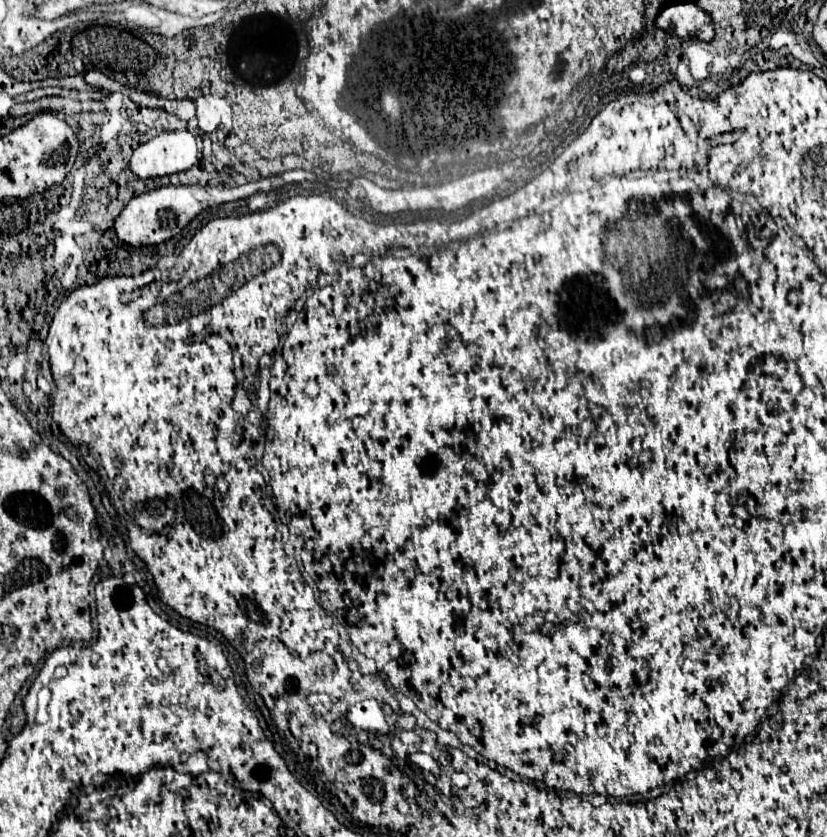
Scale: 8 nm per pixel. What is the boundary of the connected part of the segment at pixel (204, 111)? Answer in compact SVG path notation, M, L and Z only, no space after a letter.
M203 95L195 99L197 105L197 121L199 129L205 133L213 133L225 117L231 117L231 107L223 97L217 95Z

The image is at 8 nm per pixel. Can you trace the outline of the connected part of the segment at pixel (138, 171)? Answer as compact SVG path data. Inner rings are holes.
M187 129L159 133L135 149L131 171L141 179L153 179L187 171L197 161L197 143Z

